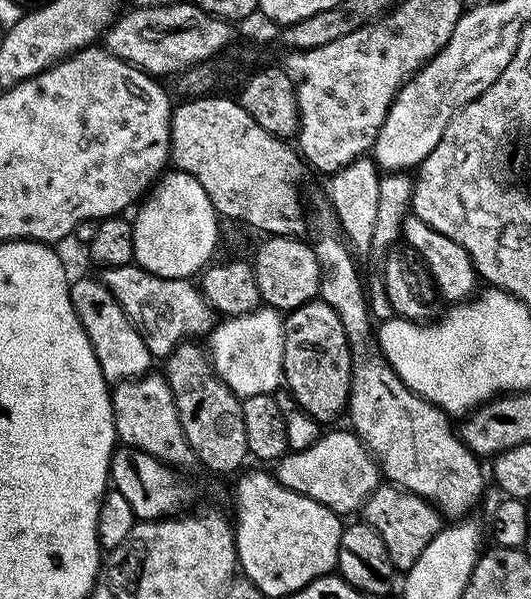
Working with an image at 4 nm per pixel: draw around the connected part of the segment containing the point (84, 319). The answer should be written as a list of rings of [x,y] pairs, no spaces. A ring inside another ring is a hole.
[[[97,277],[74,278],[70,284],[72,308],[76,308],[76,316],[96,352],[96,360],[100,364],[100,372],[107,383],[127,382],[130,378],[140,378],[151,369],[152,359],[144,344],[142,334],[134,327],[124,308],[108,292],[108,288]]]

